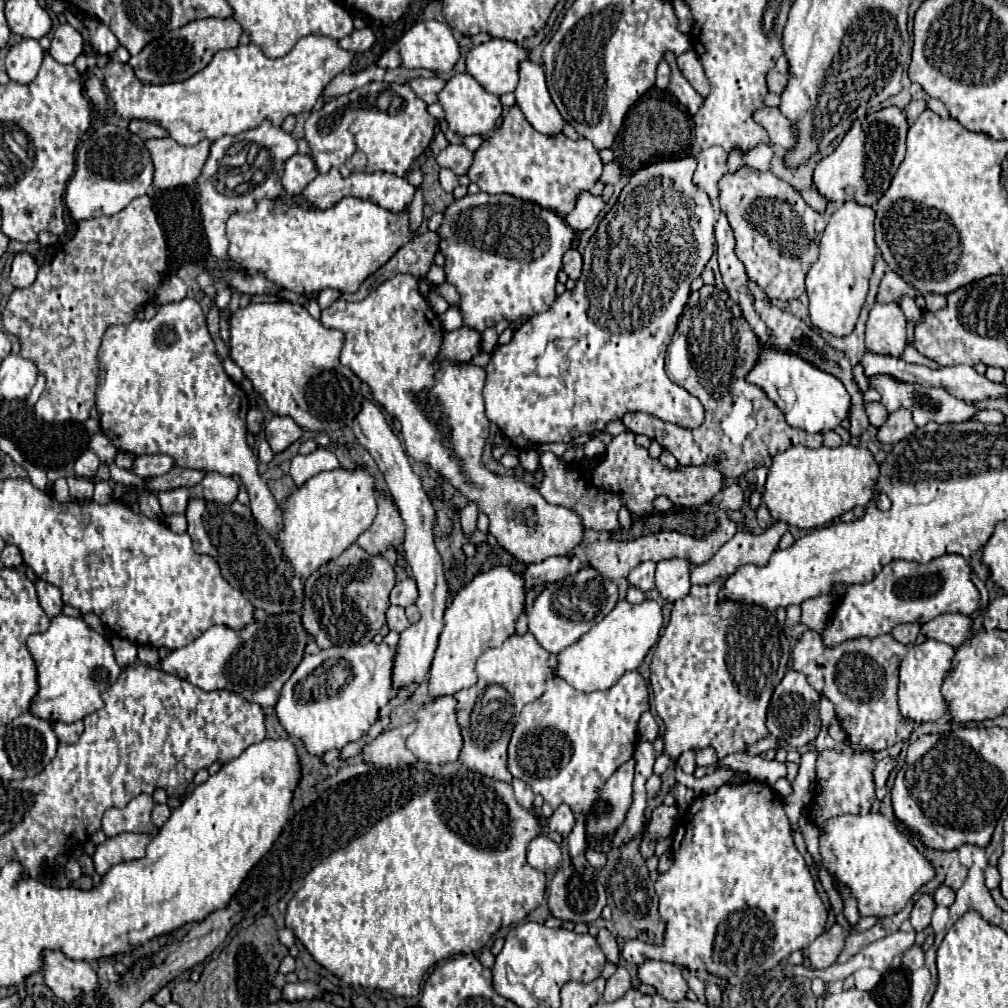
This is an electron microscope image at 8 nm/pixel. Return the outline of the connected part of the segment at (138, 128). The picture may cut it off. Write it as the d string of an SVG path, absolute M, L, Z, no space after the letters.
M132 120L130 126L128 126L128 130L134 132L134 134L138 134L142 140L168 136L168 132L164 132L164 128L160 128L158 124L148 124L148 122L142 122L142 120Z

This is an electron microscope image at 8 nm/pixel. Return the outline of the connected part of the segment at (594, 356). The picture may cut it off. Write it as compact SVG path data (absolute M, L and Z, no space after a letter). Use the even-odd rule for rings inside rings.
M694 156L664 160L638 170L590 238L584 250L584 270L574 290L558 296L548 312L524 322L514 332L512 342L492 352L482 390L486 416L510 438L514 448L570 442L580 434L604 430L608 422L620 420L626 412L648 412L682 428L698 428L704 422L700 400L674 384L664 370L666 348L688 302L690 282L700 276L714 252L712 234L716 216L706 192L700 192L692 184L694 170ZM560 338L572 338L574 346L564 354L558 376L542 374L540 358L550 352L552 344L558 350Z

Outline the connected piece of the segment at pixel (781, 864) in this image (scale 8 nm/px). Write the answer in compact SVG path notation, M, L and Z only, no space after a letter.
M748 780L748 782L740 782L740 784L732 784L726 782L720 788L716 788L710 794L698 796L692 806L686 810L684 814L686 826L682 832L676 832L672 836L672 856L674 856L674 864L668 872L660 874L660 878L656 880L656 894L660 898L660 916L666 920L666 938L662 946L647 946L638 939L632 939L624 944L622 948L622 956L628 964L636 964L640 966L646 960L666 960L690 970L706 970L714 976L726 978L730 984L740 984L740 980L748 980L748 976L756 976L756 972L768 972L768 968L774 968L778 962L786 960L790 952L794 950L802 950L808 948L812 940L816 940L826 926L828 920L828 910L814 886L814 878L810 874L810 868L804 860L804 856L796 850L794 840L792 840L792 832L790 832L790 824L786 818L786 812L782 808L782 800L778 794L774 794L774 790L762 782L756 780Z

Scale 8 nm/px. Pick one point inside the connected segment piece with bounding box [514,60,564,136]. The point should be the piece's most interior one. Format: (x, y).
(531, 93)

